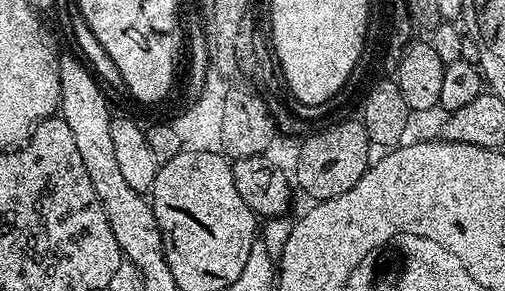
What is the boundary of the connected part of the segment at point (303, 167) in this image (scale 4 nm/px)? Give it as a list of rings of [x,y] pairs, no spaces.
[[[356,119],[340,121],[329,129],[318,131],[316,129],[311,135],[305,136],[299,145],[300,154],[296,157],[294,181],[297,186],[300,184],[312,196],[313,202],[329,201],[350,191],[350,187],[354,187],[354,183],[362,179],[370,164],[368,158],[370,142],[363,124]]]

